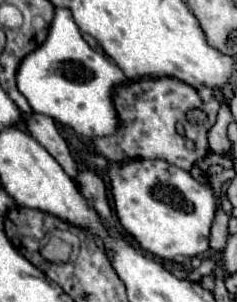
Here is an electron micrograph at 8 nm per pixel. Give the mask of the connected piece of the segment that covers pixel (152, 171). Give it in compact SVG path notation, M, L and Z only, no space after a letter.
M133 160L131 164L119 166L117 162L111 164L109 170L109 180L111 180L111 192L115 198L115 208L121 226L141 244L143 250L161 256L165 260L177 258L177 256L199 256L209 250L209 234L211 234L211 224L215 220L217 212L217 196L213 194L213 186L209 182L199 182L191 176L191 172L181 170L165 160Z

